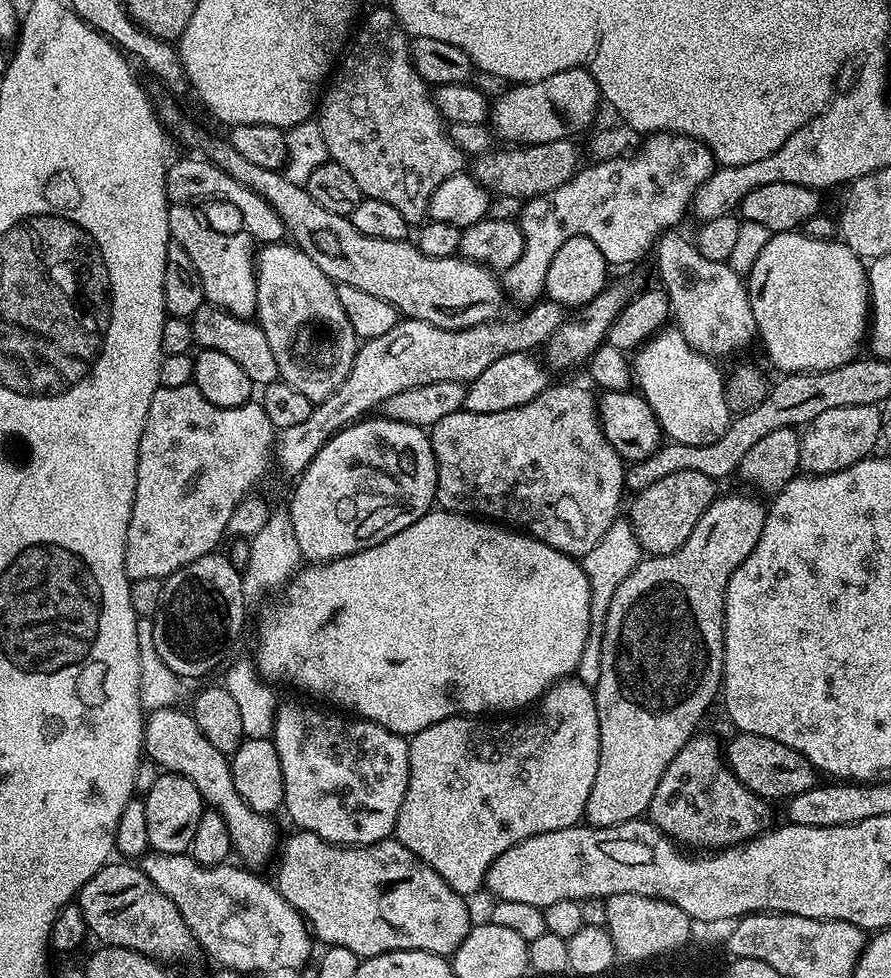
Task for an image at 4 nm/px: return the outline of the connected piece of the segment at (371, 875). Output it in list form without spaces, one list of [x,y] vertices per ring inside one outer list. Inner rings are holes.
[[[296,830],[293,833],[279,849],[274,883],[282,898],[300,912],[321,945],[354,950],[361,958],[402,950],[422,950],[448,958],[462,946],[466,934],[474,926],[474,919],[468,913],[469,901],[446,886],[433,868],[406,850],[399,840],[389,838],[377,844],[349,846],[331,844],[313,832]]]

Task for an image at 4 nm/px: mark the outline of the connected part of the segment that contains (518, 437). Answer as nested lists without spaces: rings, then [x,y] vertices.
[[[549,383],[548,388],[539,392],[530,402],[510,410],[498,410],[498,414],[474,414],[463,410],[446,414],[442,422],[438,422],[430,429],[430,439],[432,453],[436,459],[436,504],[445,512],[475,514],[477,517],[487,518],[489,521],[499,522],[516,530],[523,530],[535,540],[546,542],[546,546],[565,552],[573,558],[582,558],[591,548],[598,546],[606,530],[610,530],[612,523],[621,515],[620,499],[626,496],[624,483],[626,462],[618,454],[618,450],[614,450],[614,446],[606,442],[606,434],[600,425],[597,397],[595,395],[592,397],[580,384]]]

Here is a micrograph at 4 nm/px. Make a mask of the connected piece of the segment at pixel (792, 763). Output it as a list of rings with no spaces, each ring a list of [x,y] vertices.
[[[737,731],[736,737],[726,744],[726,767],[733,772],[755,796],[775,802],[787,802],[793,796],[815,788],[818,783],[816,767],[798,750],[790,750],[790,746],[782,746],[782,742],[774,742],[774,738],[762,738],[758,734]]]

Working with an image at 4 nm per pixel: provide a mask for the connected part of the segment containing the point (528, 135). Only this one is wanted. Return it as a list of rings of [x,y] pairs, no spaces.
[[[572,67],[570,70],[558,71],[550,78],[536,80],[534,83],[513,85],[497,101],[494,100],[490,110],[490,122],[493,131],[508,142],[521,142],[525,145],[558,141],[571,137],[572,133],[586,129],[594,120],[598,102],[602,97],[597,89],[595,75],[587,67]]]

